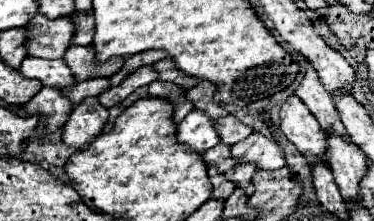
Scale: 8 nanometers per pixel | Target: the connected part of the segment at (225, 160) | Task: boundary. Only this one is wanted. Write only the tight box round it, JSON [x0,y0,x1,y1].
[203,144,237,172]

